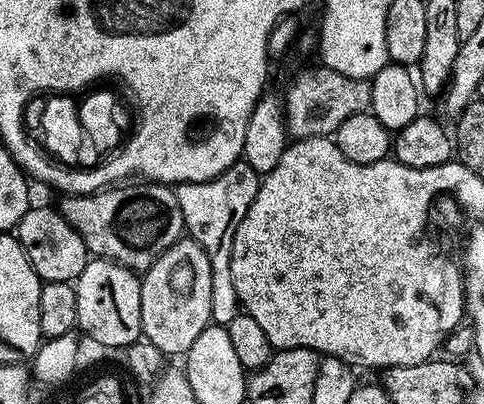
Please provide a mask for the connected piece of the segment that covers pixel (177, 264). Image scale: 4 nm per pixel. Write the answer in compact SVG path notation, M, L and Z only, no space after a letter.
M181 238L170 248L164 251L154 266L148 268L141 277L140 297L142 298L142 328L141 333L145 341L158 347L165 356L187 355L194 339L211 323L210 297L213 280L210 278L210 262L205 252L198 246L196 240Z

